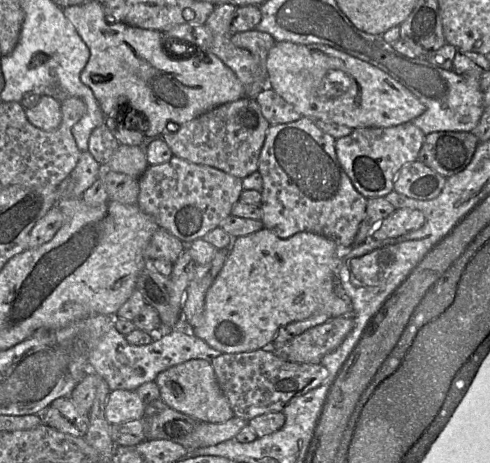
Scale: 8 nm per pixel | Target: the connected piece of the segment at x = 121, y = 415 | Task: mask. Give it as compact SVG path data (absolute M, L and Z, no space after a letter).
M155 381L146 382L134 391L113 390L105 408L105 418L111 425L144 418L148 403L159 398L160 390Z

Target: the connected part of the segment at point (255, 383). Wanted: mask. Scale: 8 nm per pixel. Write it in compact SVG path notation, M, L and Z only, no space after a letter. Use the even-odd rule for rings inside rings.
M272 348L242 353L222 353L211 361L218 386L234 416L250 421L274 412L283 412L287 403L320 386L328 376L321 364L294 363L279 358Z

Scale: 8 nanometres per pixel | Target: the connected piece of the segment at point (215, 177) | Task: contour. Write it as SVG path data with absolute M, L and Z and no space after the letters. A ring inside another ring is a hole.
M173 157L163 164L149 165L139 178L138 206L150 216L159 227L168 231L183 243L188 244L203 238L209 231L220 227L222 221L231 214L243 191L242 179L211 166L195 164Z

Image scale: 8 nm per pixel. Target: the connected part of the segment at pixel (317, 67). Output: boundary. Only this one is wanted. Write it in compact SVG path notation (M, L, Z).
M276 42L266 61L268 87L303 117L322 119L351 129L391 127L412 122L425 106L379 68L330 46Z

